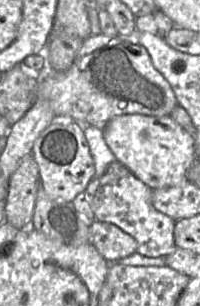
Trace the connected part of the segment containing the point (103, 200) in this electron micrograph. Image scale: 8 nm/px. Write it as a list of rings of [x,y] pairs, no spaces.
[[[118,161],[111,163],[101,177],[94,177],[85,190],[85,193],[89,196],[95,220],[114,224],[131,235],[137,241],[137,252],[139,254],[150,258],[167,257],[177,248],[174,242],[176,221],[154,208],[152,192],[153,189],[135,177]]]

